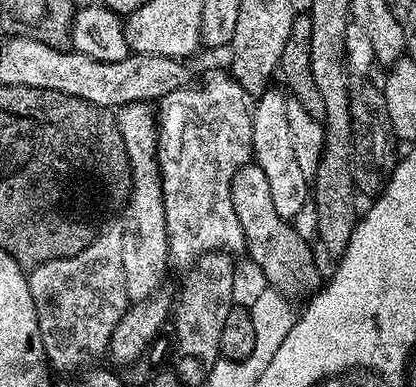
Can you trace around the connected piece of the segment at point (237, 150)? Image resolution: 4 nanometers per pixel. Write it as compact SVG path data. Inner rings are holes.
M231 73L212 74L201 86L189 84L159 99L156 165L160 170L165 228L168 229L168 256L173 267L191 268L204 254L223 252L236 256L245 249L242 226L235 216L231 200L231 184L235 174L252 161L250 98Z

